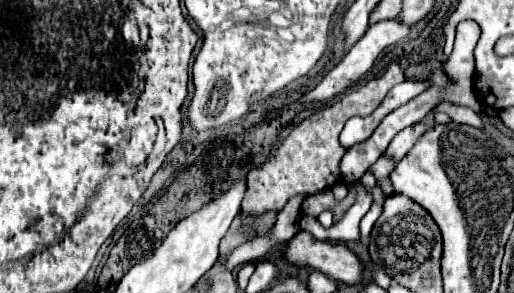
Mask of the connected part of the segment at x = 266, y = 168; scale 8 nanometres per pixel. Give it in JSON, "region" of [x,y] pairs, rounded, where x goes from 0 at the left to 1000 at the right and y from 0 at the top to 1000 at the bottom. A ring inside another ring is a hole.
{"region":[[[765,212],[749,242],[749,256],[714,276],[706,297],[675,317],[663,345],[652,345],[648,358],[636,358],[621,386],[609,386],[605,399],[570,427],[570,440],[543,488],[535,522],[523,529],[516,556],[508,556],[504,570],[484,584],[481,659],[477,659],[477,679],[469,700],[469,727],[488,734],[488,747],[492,747],[519,720],[547,720],[558,700],[558,686],[574,666],[605,672],[628,645],[644,645],[648,631],[663,625],[667,604],[663,604],[660,556],[675,509],[660,488],[660,454],[663,454],[671,413],[687,392],[698,392],[698,399],[722,392],[741,358],[741,345],[749,338],[757,304],[772,283],[784,283],[788,270],[792,270],[792,256],[784,249],[776,215]]]}

